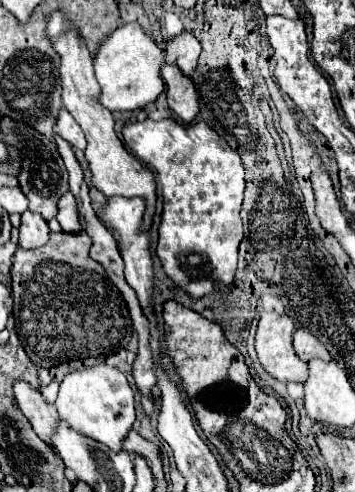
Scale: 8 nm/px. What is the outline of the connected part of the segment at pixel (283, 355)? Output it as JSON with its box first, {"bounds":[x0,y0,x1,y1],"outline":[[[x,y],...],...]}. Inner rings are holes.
{"bounds":[256,311,308,383],"outline":[[[264,311],[256,329],[258,361],[280,383],[304,383],[308,379],[308,365],[298,359],[292,347],[294,331],[294,321],[274,311]]]}

